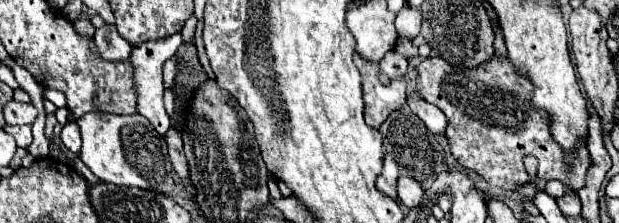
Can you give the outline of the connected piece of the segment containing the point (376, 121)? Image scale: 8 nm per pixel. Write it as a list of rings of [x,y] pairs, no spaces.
[[[357,52],[353,56],[353,62],[363,76],[365,122],[373,128],[379,128],[393,110],[397,110],[405,104],[405,100],[407,100],[405,80],[397,78],[397,80],[391,80],[389,84],[383,84],[379,80],[377,62],[365,62],[365,58],[361,58]]]

